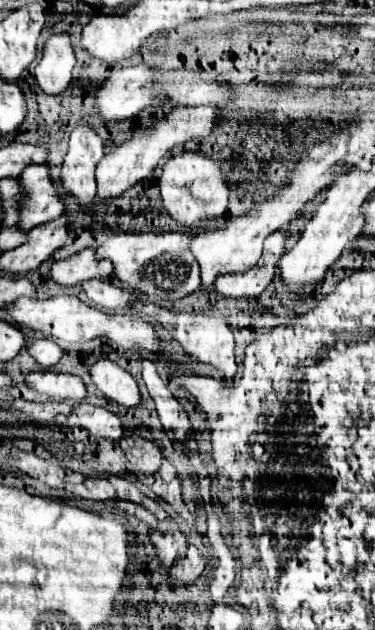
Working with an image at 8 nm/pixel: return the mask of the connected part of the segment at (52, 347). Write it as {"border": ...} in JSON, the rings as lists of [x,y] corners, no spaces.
{"border":[[[34,340],[26,350],[43,368],[53,368],[64,354],[64,350],[52,340]]]}

